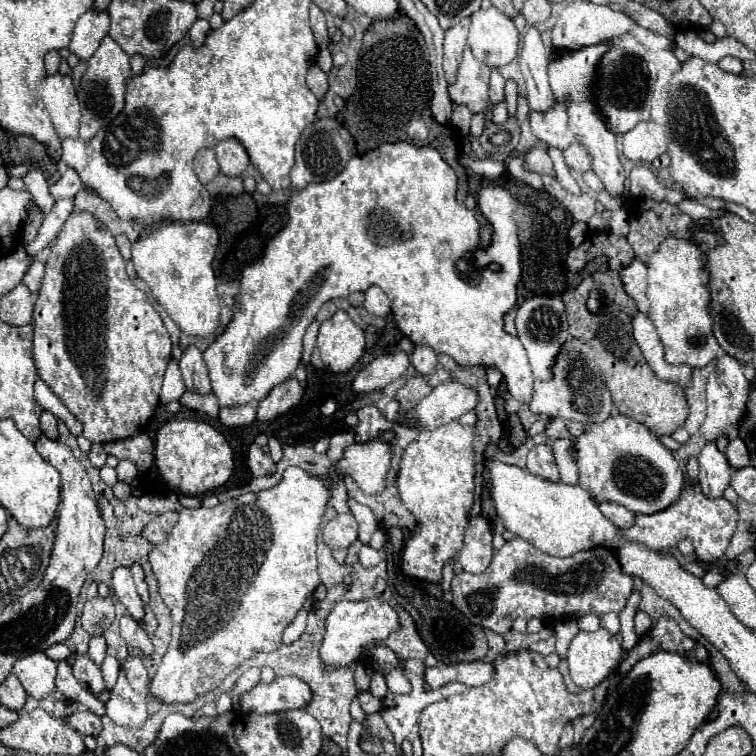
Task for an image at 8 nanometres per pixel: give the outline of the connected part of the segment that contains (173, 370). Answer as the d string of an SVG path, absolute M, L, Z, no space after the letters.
M171 360L167 366L167 372L163 376L163 388L161 388L161 404L167 404L171 400L179 400L179 396L185 392L183 376L179 370L177 360Z

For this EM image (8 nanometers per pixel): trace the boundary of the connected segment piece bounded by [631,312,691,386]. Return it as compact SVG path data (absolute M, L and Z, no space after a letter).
M637 312L633 316L631 324L633 324L633 338L641 348L645 360L649 362L651 370L663 380L671 380L671 382L677 382L681 386L687 386L689 378L691 378L691 368L671 366L663 360L663 346L661 346L659 334L657 334L653 322L645 314Z

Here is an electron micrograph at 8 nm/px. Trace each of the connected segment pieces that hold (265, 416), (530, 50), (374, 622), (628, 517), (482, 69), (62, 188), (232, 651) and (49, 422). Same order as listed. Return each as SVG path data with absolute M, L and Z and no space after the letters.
M291 376L283 384L275 386L263 400L257 402L257 420L261 420L261 422L273 420L279 414L297 406L301 402L301 398L303 398L303 386L299 384L299 380L295 376Z
M531 28L525 34L523 40L523 50L519 56L519 66L525 76L525 86L527 86L527 100L529 108L533 112L545 114L555 106L555 96L549 86L549 54L541 42L541 34Z
M369 598L361 602L337 602L327 618L321 658L327 664L327 668L351 664L353 660L359 658L365 646L371 646L375 640L387 638L395 628L399 628L397 612L379 598Z
M599 504L599 510L607 520L611 520L617 528L631 528L635 524L635 514L619 504Z
M469 48L463 52L463 60L457 70L457 78L449 84L449 98L455 104L465 104L473 114L485 114L489 102L489 74L491 68L479 62Z
M67 168L65 174L51 186L51 194L55 196L55 200L73 198L81 188L83 188L83 182L79 180L79 174L73 168Z
M287 468L283 474L283 480L263 492L257 494L243 494L237 500L227 500L221 502L215 508L183 508L179 512L179 522L177 526L171 530L171 534L167 536L167 540L163 544L153 546L153 550L149 552L149 564L153 568L153 574L159 582L159 596L163 598L165 606L171 610L173 616L173 640L169 644L167 654L163 656L155 678L149 684L149 692L163 700L165 704L175 704L175 702L191 702L193 698L199 698L201 694L213 692L227 674L231 674L235 668L239 668L245 660L249 660L255 654L261 652L273 652L281 646L281 636L283 630L293 622L293 618L297 616L297 612L303 608L303 604L307 602L307 598L315 592L315 588L319 586L319 574L317 574L317 558L315 558L315 542L317 542L317 534L319 534L319 524L323 518L323 510L325 504L329 500L327 488L323 486L321 480L307 476L301 468Z
M43 412L41 414L41 430L47 438L51 440L57 440L59 438L59 432L57 432L57 418L51 414L51 412Z

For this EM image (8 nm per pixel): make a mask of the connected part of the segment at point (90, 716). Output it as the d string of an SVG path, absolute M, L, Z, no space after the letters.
M85 710L85 712L75 712L73 716L69 716L69 726L75 728L79 734L83 736L99 736L101 730L103 730L103 724L101 724L101 718L95 716L93 712Z

